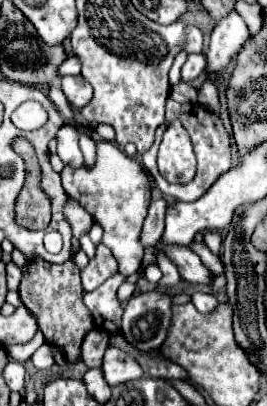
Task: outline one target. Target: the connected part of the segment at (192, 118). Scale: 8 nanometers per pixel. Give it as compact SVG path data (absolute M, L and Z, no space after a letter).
M167 99L167 121L169 121L169 119L175 119L175 117L179 117L181 123L183 123L183 127L187 129L191 143L193 143L195 157L197 157L197 175L193 177L193 181L189 181L189 183L185 183L185 185L173 185L173 183L165 181L165 179L161 177L161 173L159 173L157 167L157 153L159 143L161 143L161 133L163 133L165 127L157 127L155 143L153 143L153 147L151 147L145 155L141 155L141 163L143 163L143 167L155 177L155 183L157 183L157 187L163 191L163 195L173 197L173 199L179 199L179 201L195 201L195 199L199 199L201 195L205 195L207 189L219 179L219 175L225 173L225 171L231 167L231 137L229 137L229 133L225 131L225 127L223 127L219 115L213 113L213 111L209 111L209 109L205 109L203 105L177 103L177 101L173 101L173 99Z

